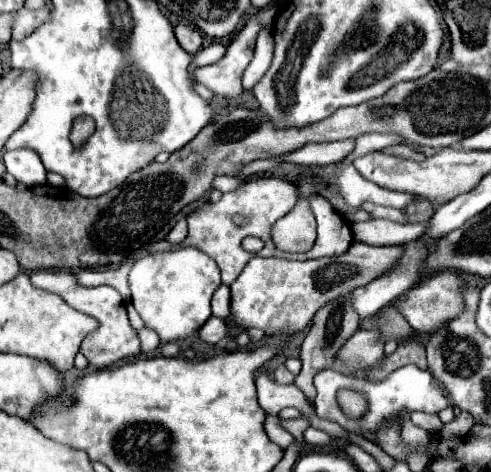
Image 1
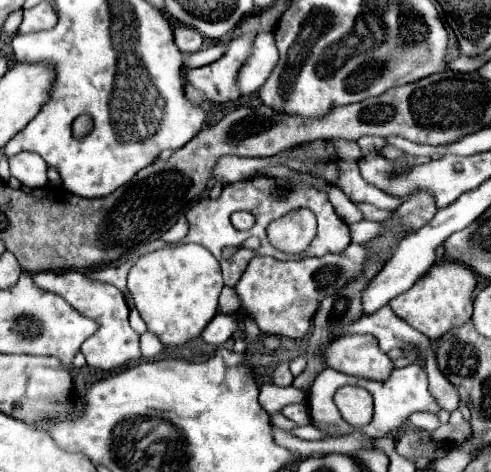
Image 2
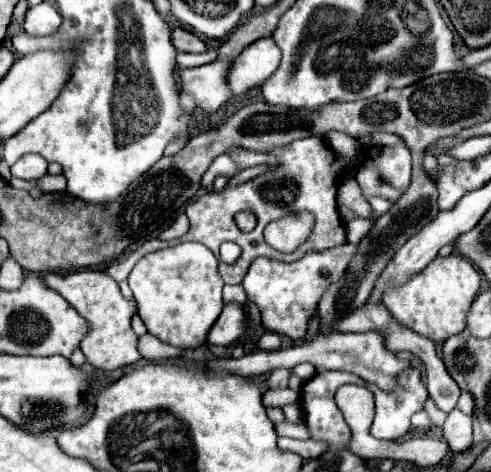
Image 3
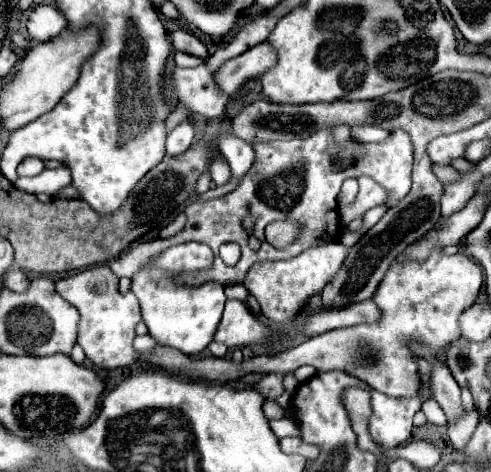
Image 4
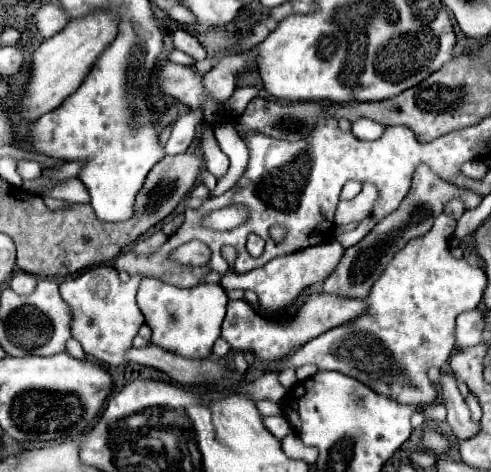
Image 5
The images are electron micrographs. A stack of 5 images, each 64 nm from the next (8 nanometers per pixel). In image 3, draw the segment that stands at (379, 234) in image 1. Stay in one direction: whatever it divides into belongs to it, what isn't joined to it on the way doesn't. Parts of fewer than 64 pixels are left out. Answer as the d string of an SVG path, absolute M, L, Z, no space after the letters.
M354 218L346 224L346 236L348 236L348 242L352 244L358 244L368 232L370 228L374 226L372 220L366 220L366 218Z

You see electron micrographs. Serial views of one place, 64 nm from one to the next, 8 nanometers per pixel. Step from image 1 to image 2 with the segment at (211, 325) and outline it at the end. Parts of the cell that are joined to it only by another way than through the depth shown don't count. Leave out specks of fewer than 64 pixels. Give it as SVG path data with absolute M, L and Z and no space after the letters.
M216 314L212 318L212 322L206 326L206 330L202 332L204 342L208 344L224 344L228 338L234 336L234 332L238 330L238 322L236 322L236 314Z

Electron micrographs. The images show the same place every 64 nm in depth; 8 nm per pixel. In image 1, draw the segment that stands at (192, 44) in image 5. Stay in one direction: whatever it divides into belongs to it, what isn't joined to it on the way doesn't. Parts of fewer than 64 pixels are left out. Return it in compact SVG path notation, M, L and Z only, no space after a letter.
M178 24L178 26L174 28L174 32L176 32L176 40L178 40L178 44L180 44L186 52L196 54L196 52L200 50L200 46L202 46L202 34L200 34L194 26Z

